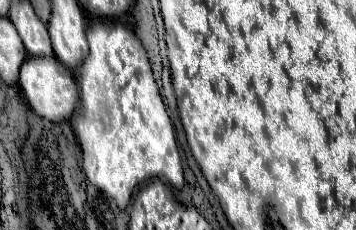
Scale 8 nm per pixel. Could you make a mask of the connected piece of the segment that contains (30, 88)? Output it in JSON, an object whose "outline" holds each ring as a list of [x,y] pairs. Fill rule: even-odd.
{"outline":[[[29,57],[21,65],[21,77],[19,87],[29,103],[29,107],[39,115],[49,119],[51,123],[69,121],[79,111],[79,87],[75,85],[73,73],[63,67],[55,57]]]}

